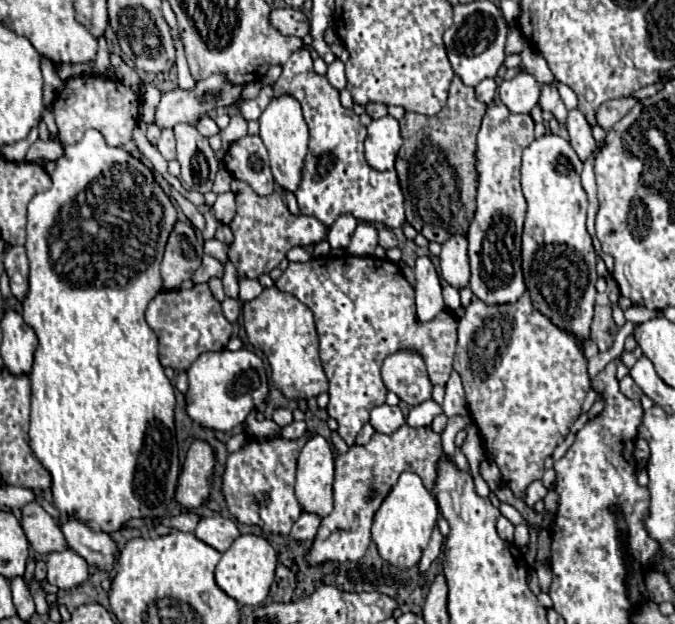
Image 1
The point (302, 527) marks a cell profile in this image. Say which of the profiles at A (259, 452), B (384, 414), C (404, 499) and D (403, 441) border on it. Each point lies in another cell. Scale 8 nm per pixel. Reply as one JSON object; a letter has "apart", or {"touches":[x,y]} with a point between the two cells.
{"A":{"touches":[293,523]},"B":"apart","C":"apart","D":{"touches":[317,530]}}

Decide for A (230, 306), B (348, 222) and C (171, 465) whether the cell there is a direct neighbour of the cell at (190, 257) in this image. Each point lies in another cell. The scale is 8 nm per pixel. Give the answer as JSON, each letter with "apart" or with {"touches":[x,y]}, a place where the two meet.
{"A":"apart","B":"apart","C":{"touches":[163,252]}}

